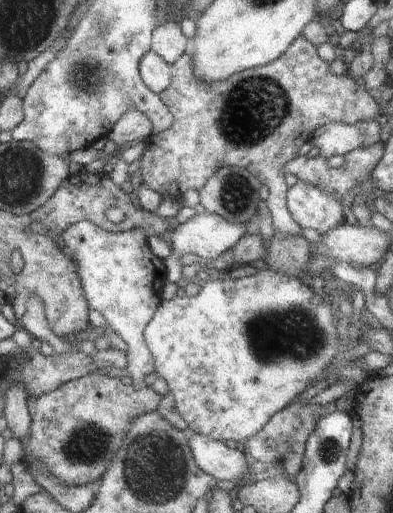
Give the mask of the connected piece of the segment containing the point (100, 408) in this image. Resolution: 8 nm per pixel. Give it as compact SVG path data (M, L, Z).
M98 373L72 379L36 399L28 397L27 407L33 421L31 435L20 441L24 456L38 457L59 482L86 485L100 480L127 435L132 419L156 409L161 397L151 387L135 389L116 377Z

